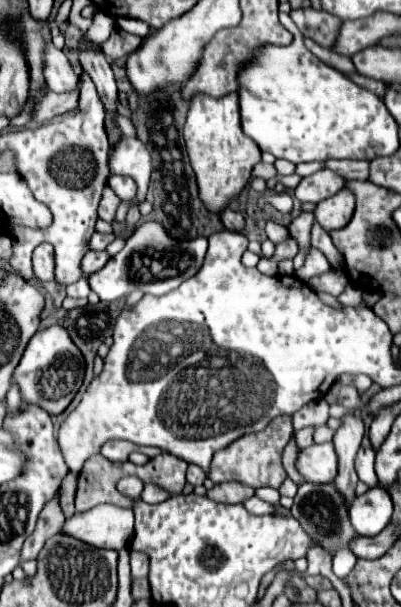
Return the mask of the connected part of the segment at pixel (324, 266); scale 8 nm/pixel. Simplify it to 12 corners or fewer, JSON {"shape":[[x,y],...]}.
{"shape":[[307,248],[299,278],[307,282],[331,266],[317,248]]}

